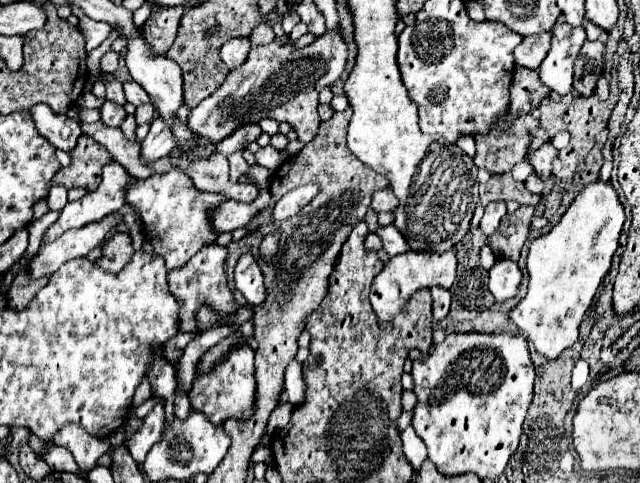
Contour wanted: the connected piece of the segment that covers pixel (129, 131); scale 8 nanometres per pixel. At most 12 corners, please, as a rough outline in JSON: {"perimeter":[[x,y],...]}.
{"perimeter":[[127,115],[121,131],[129,141],[137,141],[135,117]]}

